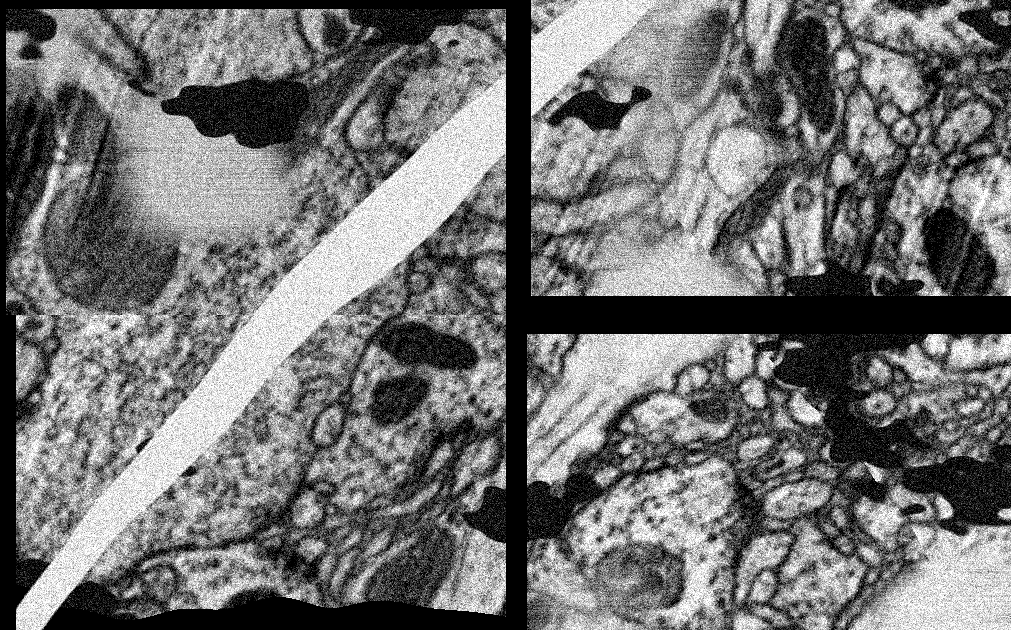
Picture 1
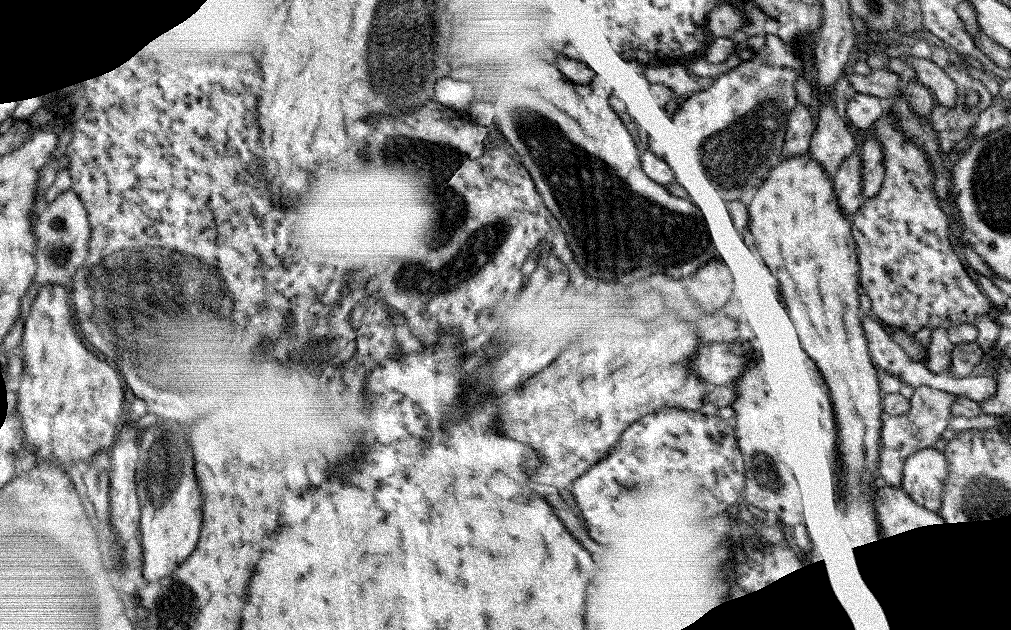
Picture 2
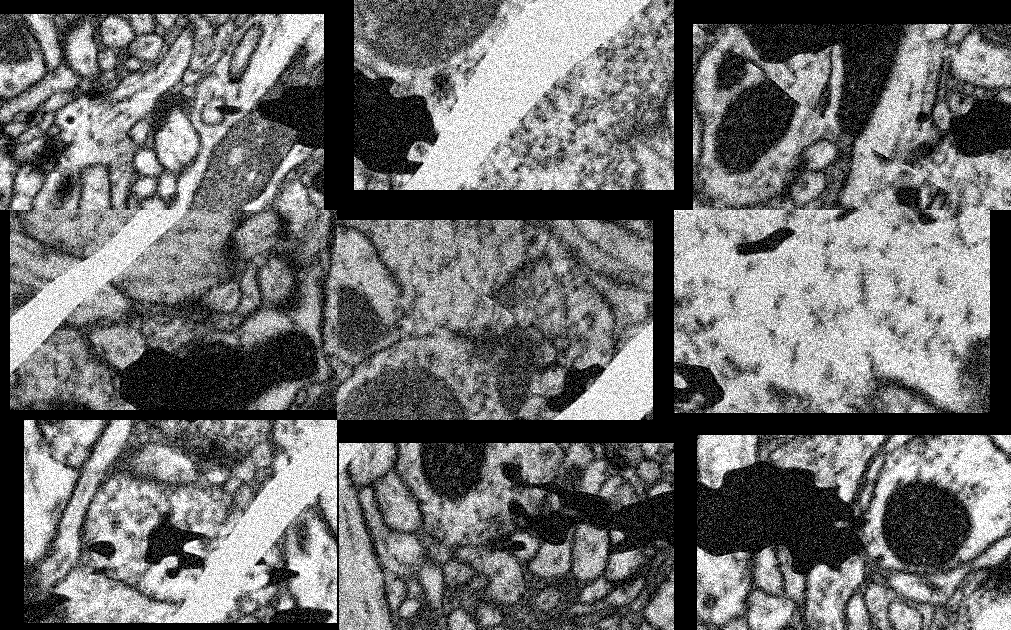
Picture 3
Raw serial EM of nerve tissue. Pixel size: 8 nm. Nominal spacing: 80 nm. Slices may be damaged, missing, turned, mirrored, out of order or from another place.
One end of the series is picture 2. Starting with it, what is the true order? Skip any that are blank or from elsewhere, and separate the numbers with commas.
2, 3, 1

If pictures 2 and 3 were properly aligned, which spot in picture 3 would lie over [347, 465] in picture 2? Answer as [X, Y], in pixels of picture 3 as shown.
[524, 250]

